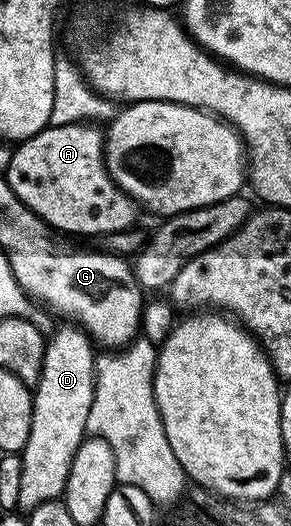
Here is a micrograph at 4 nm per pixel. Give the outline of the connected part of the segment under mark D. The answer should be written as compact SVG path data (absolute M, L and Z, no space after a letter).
M65 327L69 328L61 328L48 337L41 376L33 392L31 434L24 452L20 453L22 478L17 508L21 510L32 510L43 502L64 497L71 462L87 436L85 423L93 401L95 379L94 345L80 328Z

